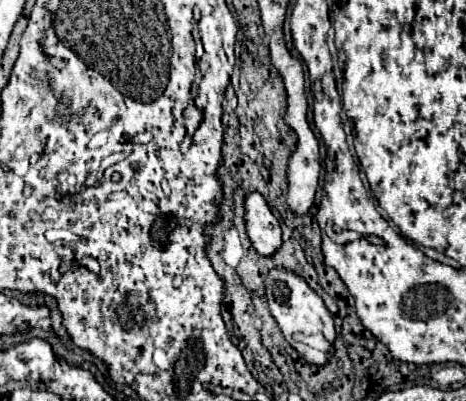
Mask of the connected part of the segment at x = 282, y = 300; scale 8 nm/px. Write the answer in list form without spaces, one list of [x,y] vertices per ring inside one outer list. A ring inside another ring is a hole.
[[[273,267],[267,277],[265,277],[265,299],[267,299],[267,305],[269,305],[269,311],[273,315],[273,319],[277,321],[283,337],[289,341],[289,345],[295,347],[295,351],[305,357],[309,363],[313,365],[325,365],[327,359],[329,359],[329,353],[327,351],[319,351],[319,349],[313,349],[311,345],[305,343],[305,337],[309,335],[323,335],[329,343],[335,341],[335,327],[333,327],[333,317],[331,313],[327,311],[323,299],[307,285],[307,281],[291,271],[291,269],[279,269],[279,267]],[[295,333],[301,333],[301,343],[295,343]]]

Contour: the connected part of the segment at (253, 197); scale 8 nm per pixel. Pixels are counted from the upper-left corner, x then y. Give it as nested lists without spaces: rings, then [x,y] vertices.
[[[259,191],[245,195],[247,235],[261,255],[273,255],[281,247],[281,227]]]

